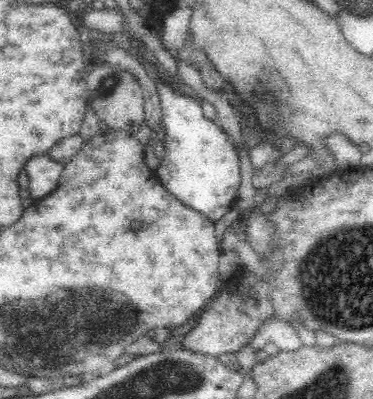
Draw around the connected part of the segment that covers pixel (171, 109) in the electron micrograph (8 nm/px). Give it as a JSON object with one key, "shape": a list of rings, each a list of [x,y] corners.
{"shape":[[[158,83],[161,98],[161,124],[164,138],[160,147],[165,150],[154,174],[182,204],[210,220],[220,220],[236,204],[241,187],[238,151],[222,127],[202,113],[198,99],[173,91]]]}

